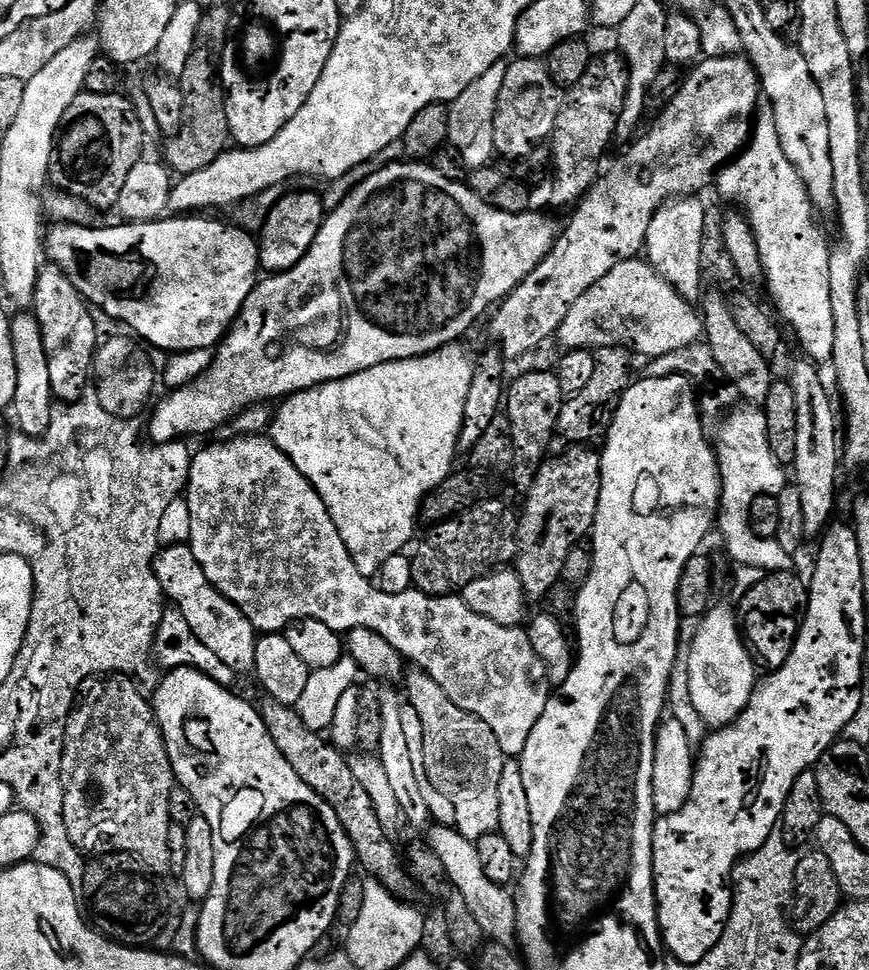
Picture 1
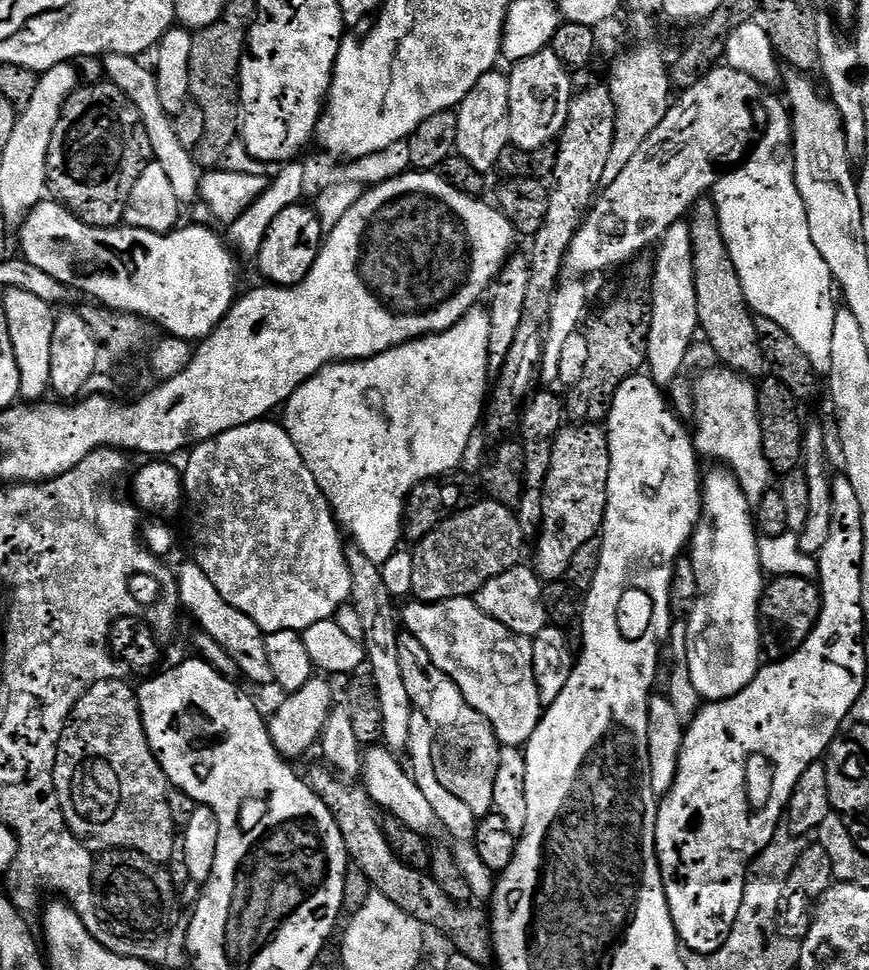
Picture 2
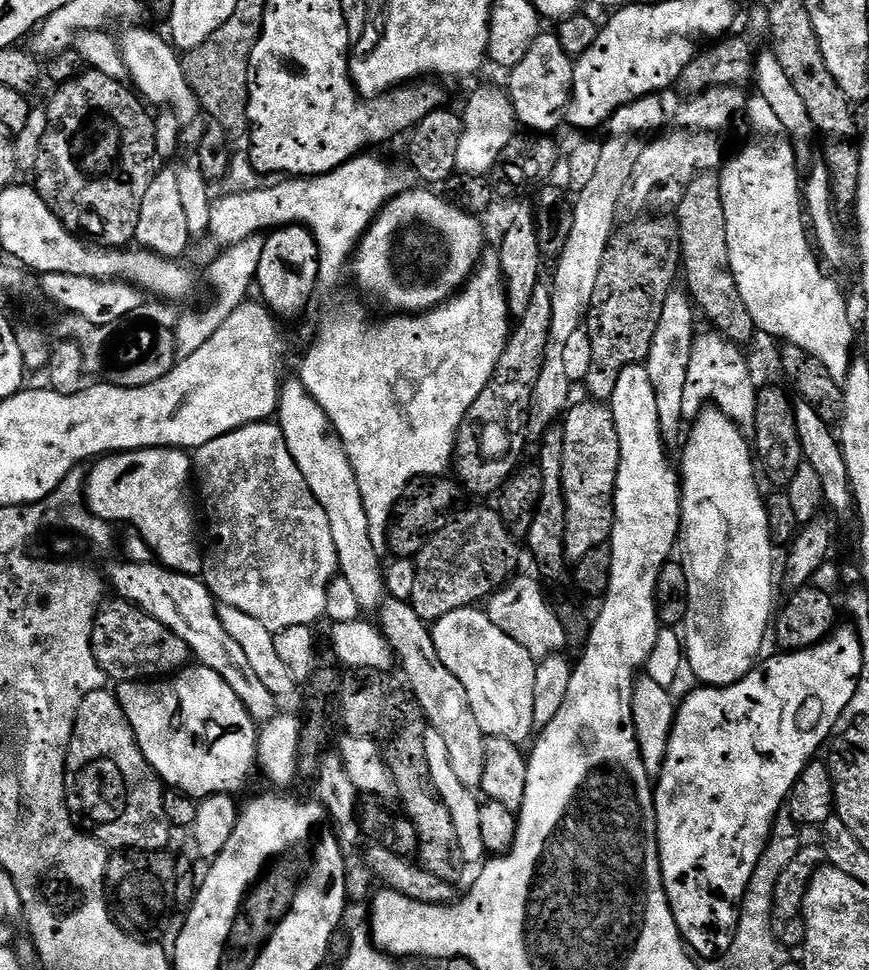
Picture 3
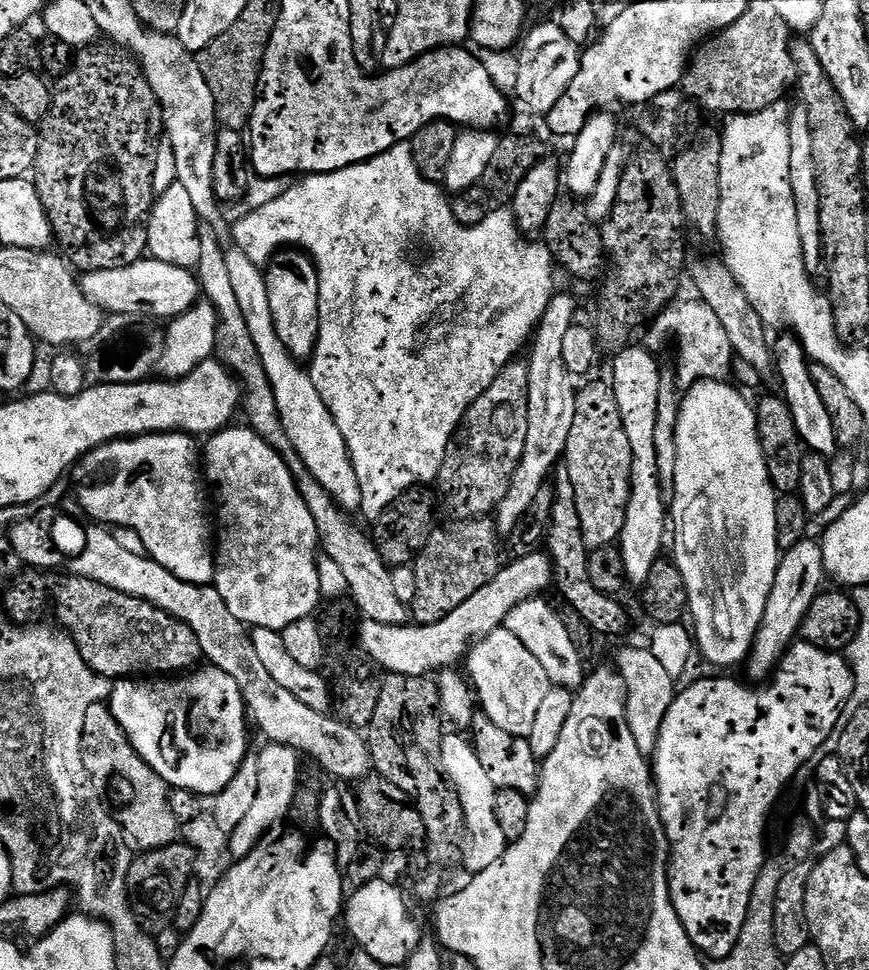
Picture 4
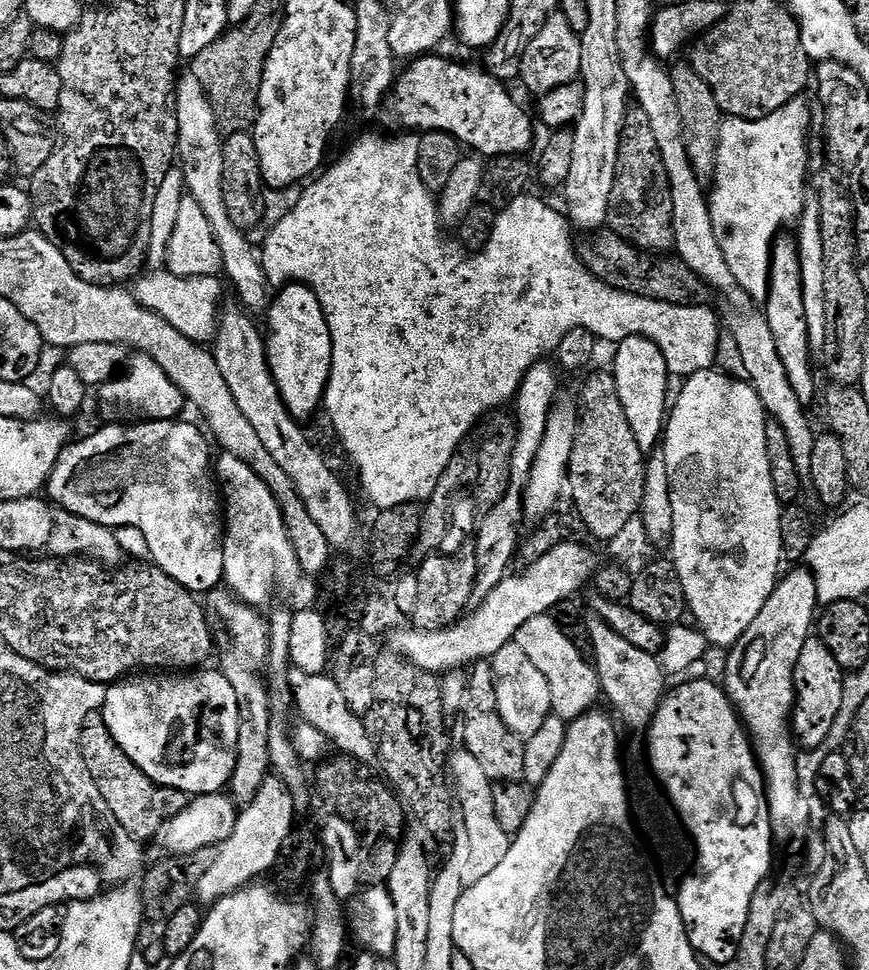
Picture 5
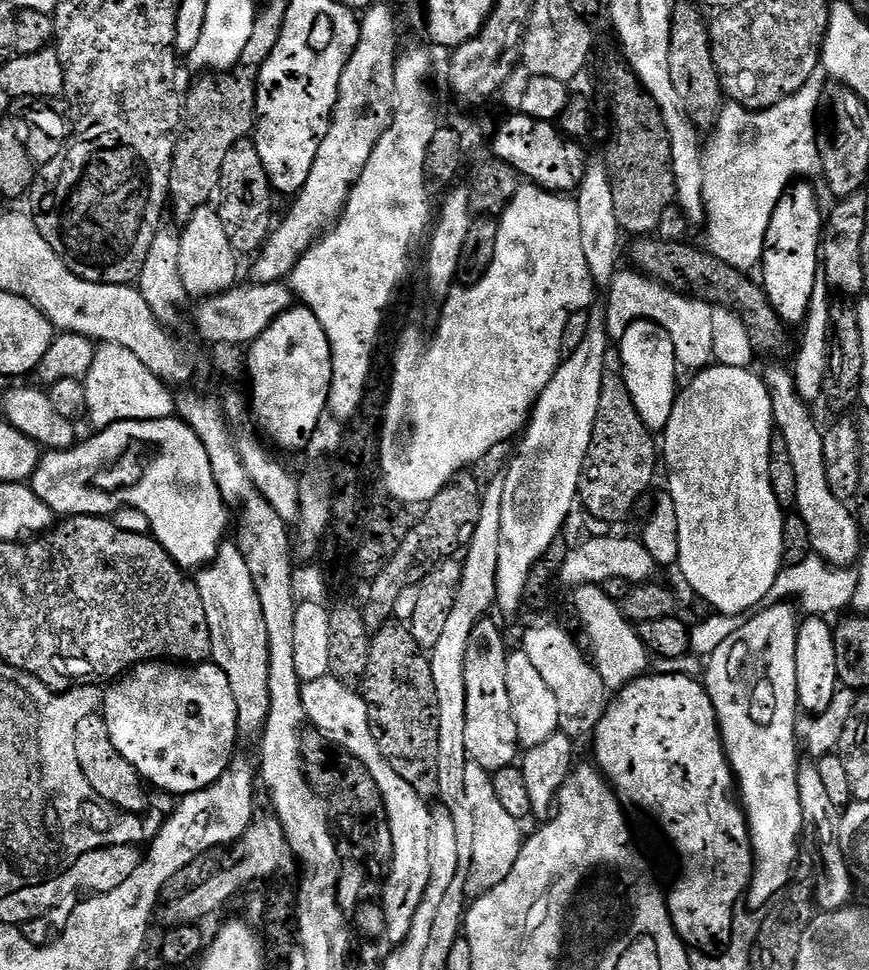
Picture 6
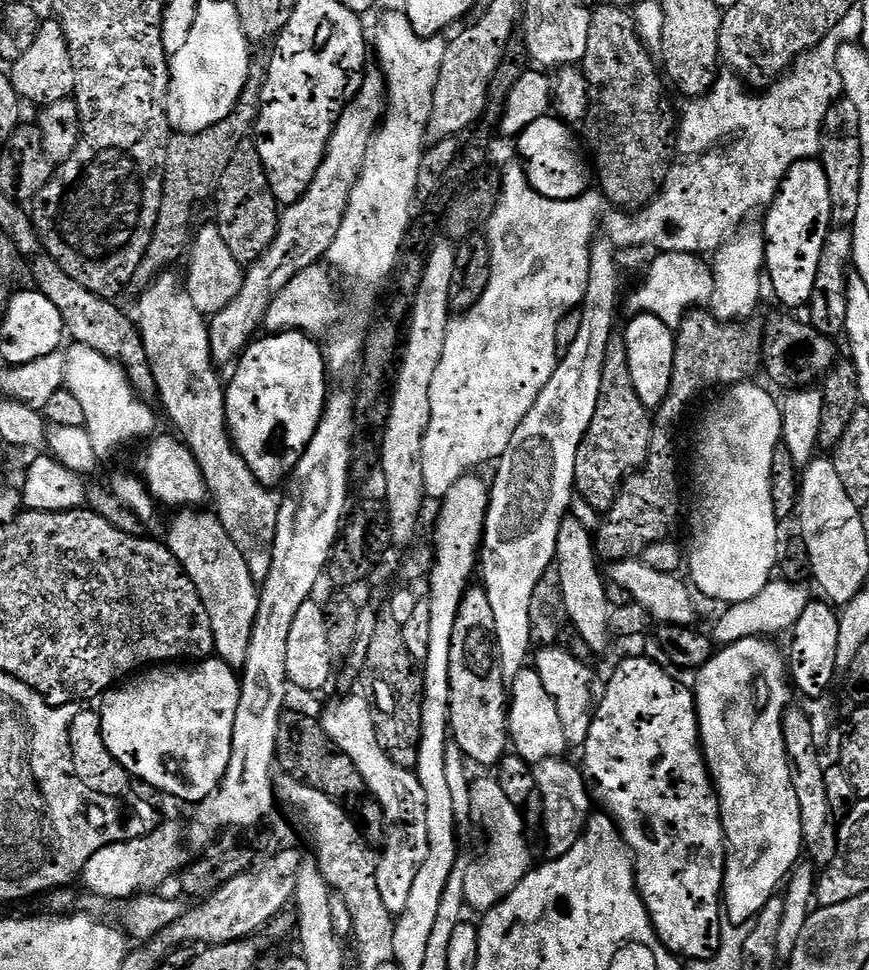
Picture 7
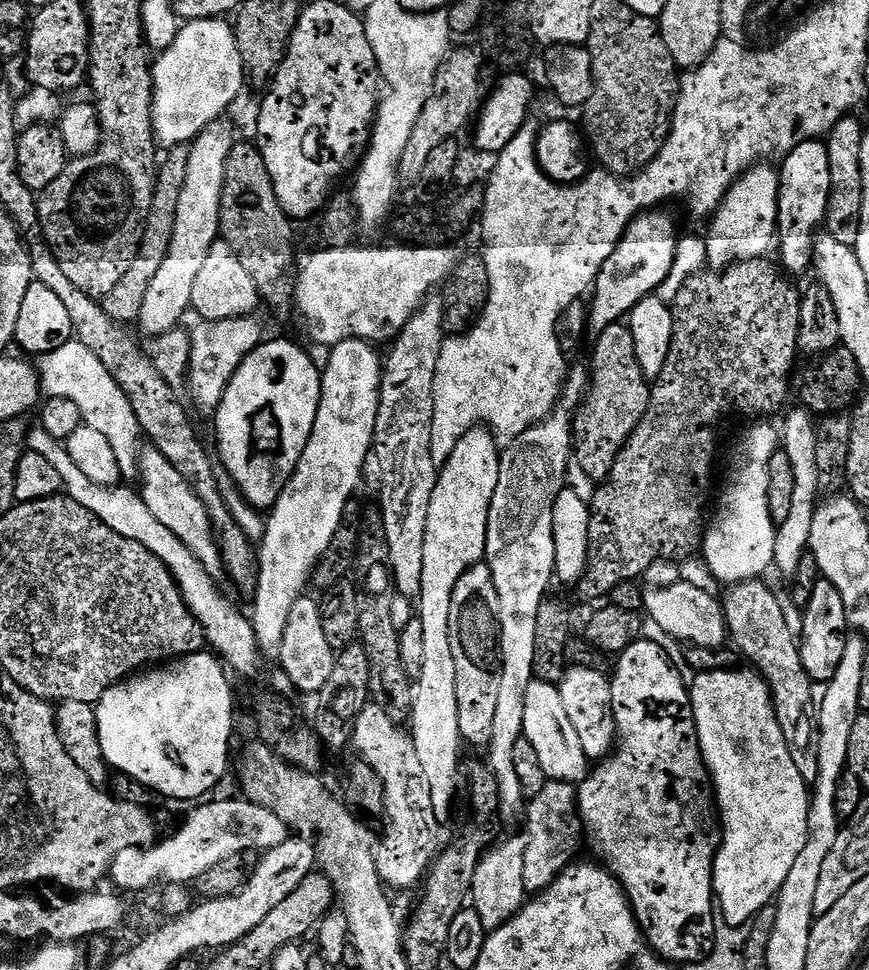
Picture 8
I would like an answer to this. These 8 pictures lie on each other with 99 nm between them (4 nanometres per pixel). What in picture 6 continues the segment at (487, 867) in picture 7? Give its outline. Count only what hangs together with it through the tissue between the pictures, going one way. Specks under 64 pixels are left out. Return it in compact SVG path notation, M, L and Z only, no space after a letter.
M468 763L466 766L466 791L471 803L471 811L474 813L474 852L472 864L469 870L468 881L465 890L469 897L475 898L483 892L490 891L498 882L514 870L514 862L518 862L518 854L522 850L526 839L521 821L510 818L502 802L498 802L498 794L494 792L492 785L492 773L482 766Z

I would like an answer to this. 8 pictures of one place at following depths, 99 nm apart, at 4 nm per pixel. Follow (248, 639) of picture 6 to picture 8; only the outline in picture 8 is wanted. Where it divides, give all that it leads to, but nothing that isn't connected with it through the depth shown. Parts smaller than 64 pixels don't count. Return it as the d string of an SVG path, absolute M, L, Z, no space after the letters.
M144 446L140 449L140 474L138 477L138 491L150 509L150 514L162 522L162 526L169 528L171 533L182 538L186 546L202 562L202 566L213 578L219 577L224 572L224 563L220 557L220 544L216 540L216 533L210 522L210 514L206 514L206 506L194 494L190 482L170 466L166 454L156 448Z

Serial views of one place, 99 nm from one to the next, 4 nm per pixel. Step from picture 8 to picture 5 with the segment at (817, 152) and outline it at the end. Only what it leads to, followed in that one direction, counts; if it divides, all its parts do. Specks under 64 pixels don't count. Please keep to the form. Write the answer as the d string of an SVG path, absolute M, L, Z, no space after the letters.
M777 239L772 245L772 269L768 279L768 303L763 305L764 314L770 322L770 331L774 334L774 347L778 350L778 358L782 358L782 367L786 370L786 378L790 378L790 386L794 386L794 394L804 405L811 405L816 396L816 376L812 373L814 353L810 346L810 330L806 330L806 302L802 302L802 266L800 265L800 246L795 239Z

